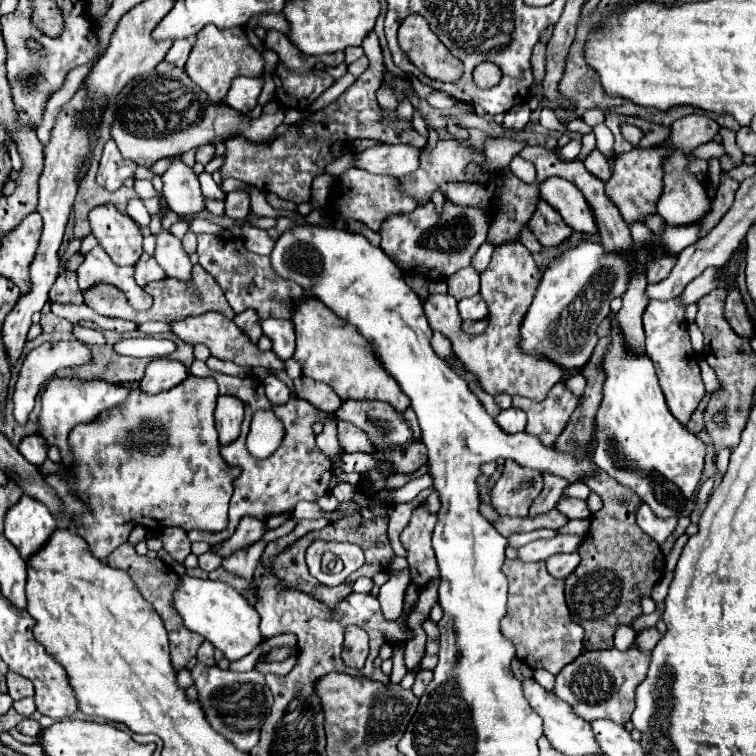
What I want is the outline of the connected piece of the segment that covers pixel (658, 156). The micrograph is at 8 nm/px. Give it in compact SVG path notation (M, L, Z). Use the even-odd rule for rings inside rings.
M636 146L628 154L620 154L614 158L614 174L606 182L606 194L620 208L622 218L632 224L636 220L644 220L646 214L656 212L656 200L662 192L662 160L666 152L662 148L640 148Z

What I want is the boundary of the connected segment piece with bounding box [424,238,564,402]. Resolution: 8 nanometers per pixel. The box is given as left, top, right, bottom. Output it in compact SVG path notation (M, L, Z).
M516 238L500 244L492 260L488 264L486 272L486 288L502 288L502 296L488 296L488 302L498 302L498 306L488 304L490 318L488 318L488 328L484 334L478 336L468 336L460 330L460 314L456 308L456 300L452 296L444 294L430 294L424 300L424 312L428 316L430 328L436 332L442 332L446 338L452 340L456 356L466 364L466 368L478 378L480 386L490 392L508 392L508 394L518 394L526 396L530 400L544 400L548 390L562 378L564 368L558 368L550 364L544 356L534 356L528 352L522 352L522 346L518 344L520 338L520 326L522 326L522 316L526 316L534 292L538 290L538 284L542 282L542 272L538 270L530 250Z

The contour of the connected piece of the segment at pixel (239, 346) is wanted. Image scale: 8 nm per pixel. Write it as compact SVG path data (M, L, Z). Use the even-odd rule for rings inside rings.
M206 312L206 314L200 314L200 316L188 316L186 320L176 320L176 322L170 322L168 326L176 336L170 332L170 334L166 334L166 338L170 338L176 344L176 350L166 358L182 362L188 370L190 370L190 364L194 362L194 348L192 346L196 346L196 344L206 344L214 358L230 360L230 362L234 362L238 366L250 366L250 368L252 366L262 366L262 368L270 368L270 370L284 370L284 362L280 358L276 358L274 352L260 352L256 348L256 344L252 344L248 340L248 336L244 336L240 332L240 328L234 326L232 320L228 320L226 316L222 316L218 312ZM182 340L188 342L188 344L184 344Z

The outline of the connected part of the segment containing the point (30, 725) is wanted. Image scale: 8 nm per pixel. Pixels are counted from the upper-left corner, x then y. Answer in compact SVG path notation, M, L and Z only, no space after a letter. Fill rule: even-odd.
M24 718L18 726L16 726L18 732L26 734L26 736L36 736L40 732L40 724L36 720L30 720L30 718Z

